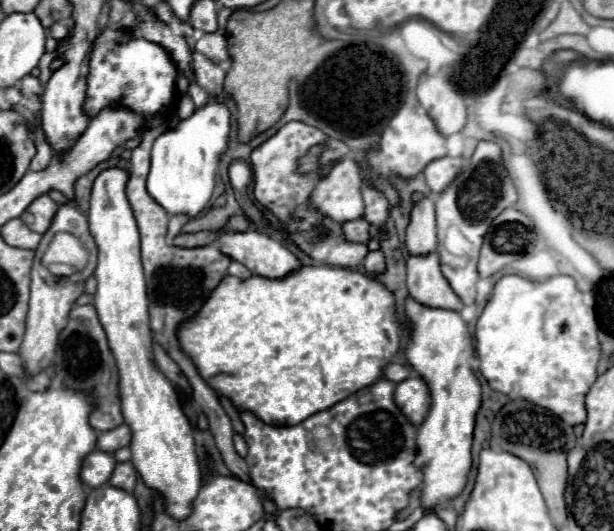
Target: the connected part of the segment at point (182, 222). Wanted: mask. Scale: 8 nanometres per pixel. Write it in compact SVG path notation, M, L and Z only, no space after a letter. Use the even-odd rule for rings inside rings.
M172 216L170 218L170 226L168 226L168 242L172 242L172 238L188 224L188 216Z

